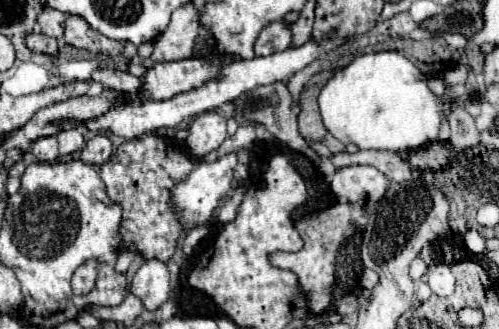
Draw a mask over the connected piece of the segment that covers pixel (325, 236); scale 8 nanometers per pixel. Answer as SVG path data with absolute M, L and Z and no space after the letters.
M337 203L329 209L320 210L304 215L296 223L297 231L301 233L301 239L305 241L305 247L297 253L271 253L269 261L275 267L289 269L299 277L299 285L303 293L307 295L307 303L313 313L323 313L331 305L331 293L333 293L333 281L335 281L335 259L337 251L345 241L345 231L351 225L351 209L349 203Z

